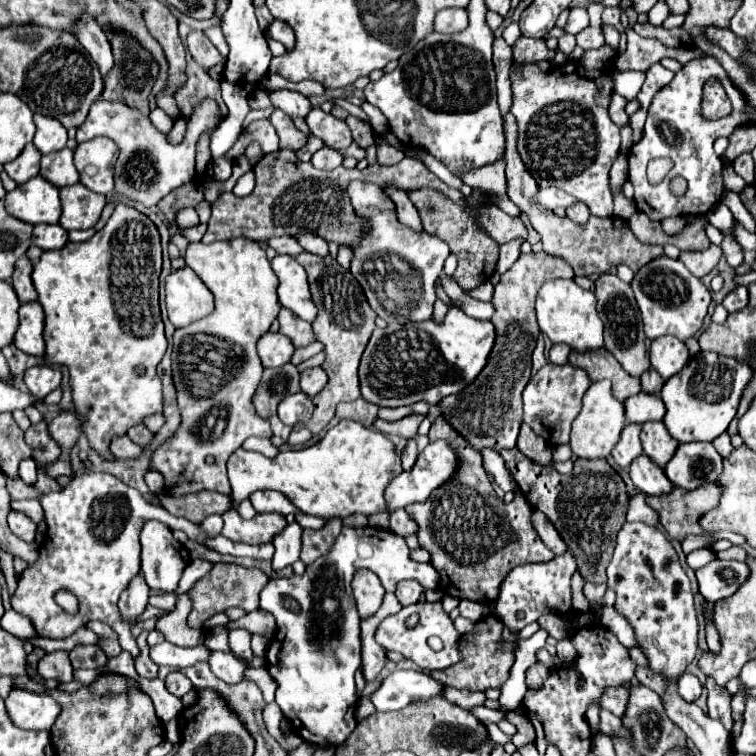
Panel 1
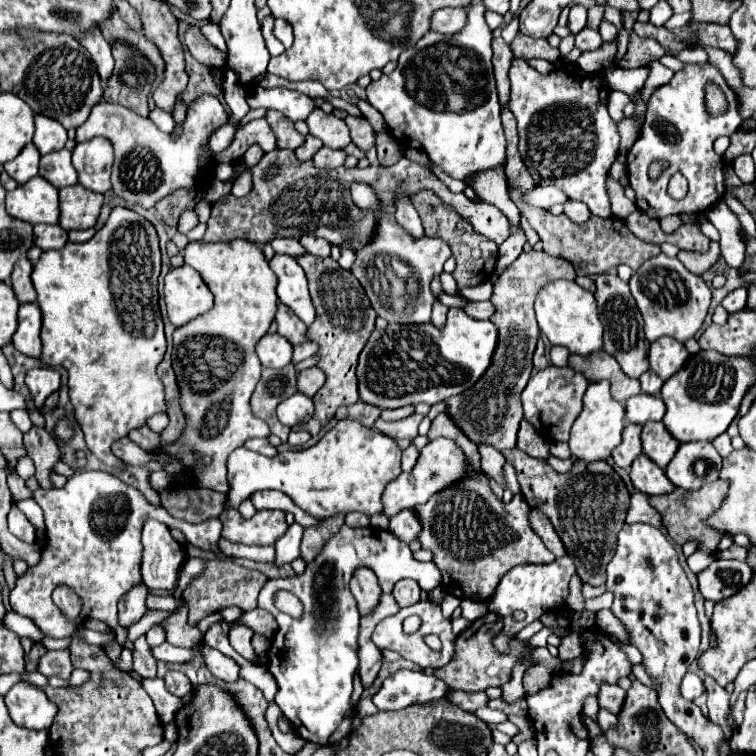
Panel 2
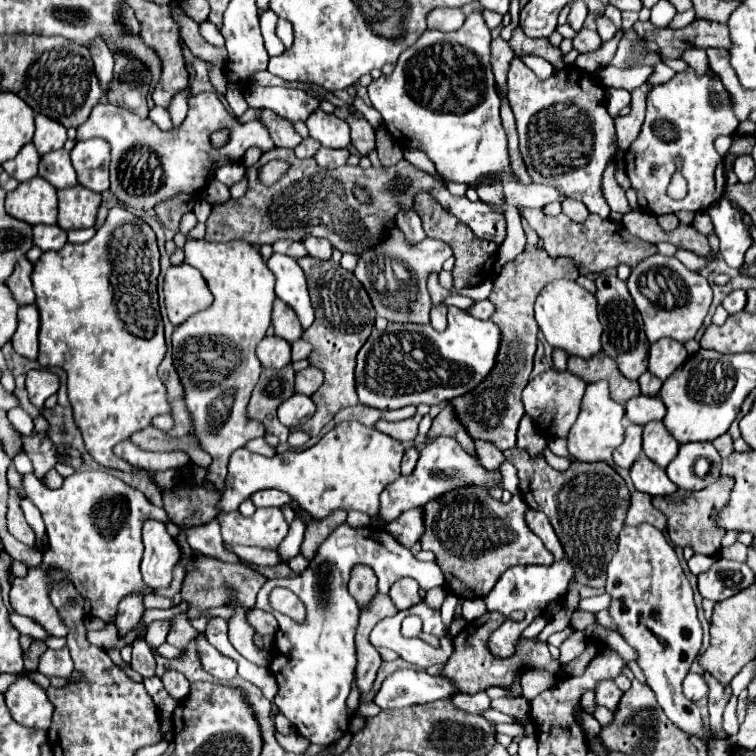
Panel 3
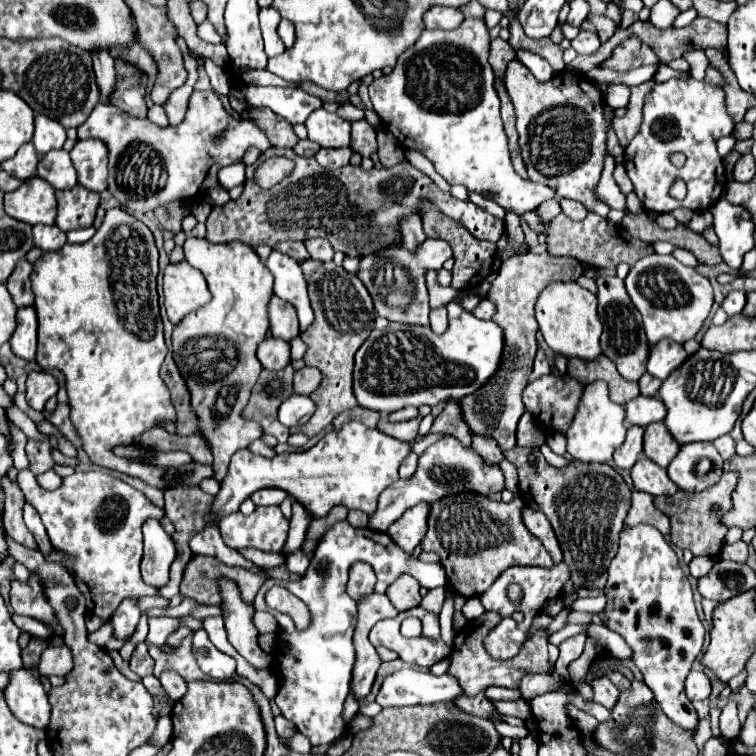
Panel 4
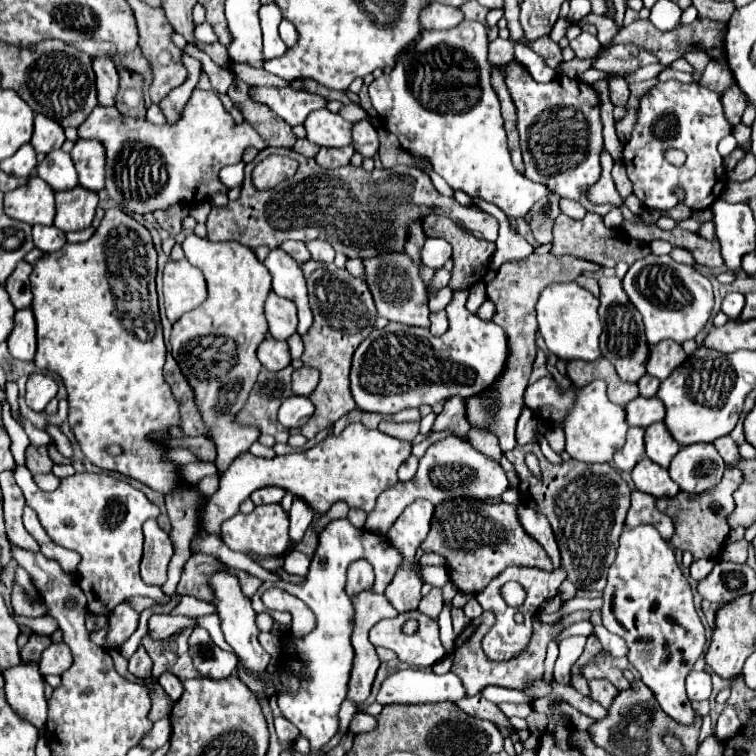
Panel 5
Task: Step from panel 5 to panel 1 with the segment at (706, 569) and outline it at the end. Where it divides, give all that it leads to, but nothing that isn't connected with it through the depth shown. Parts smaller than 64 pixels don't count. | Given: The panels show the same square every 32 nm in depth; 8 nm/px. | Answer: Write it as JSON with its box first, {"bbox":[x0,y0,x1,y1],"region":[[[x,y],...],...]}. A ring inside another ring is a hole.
{"bbox":[686,548,716,570],"region":[[[700,548],[700,550],[690,552],[690,554],[686,556],[686,562],[688,562],[688,566],[690,566],[692,570],[698,570],[698,568],[706,566],[708,562],[712,562],[714,558],[716,558],[716,554],[714,554],[712,550],[708,550],[708,548]]]}

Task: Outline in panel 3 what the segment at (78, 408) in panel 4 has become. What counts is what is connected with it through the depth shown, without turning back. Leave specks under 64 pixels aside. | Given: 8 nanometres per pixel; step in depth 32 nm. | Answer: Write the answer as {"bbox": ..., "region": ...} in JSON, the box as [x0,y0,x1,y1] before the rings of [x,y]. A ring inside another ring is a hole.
{"bbox":[32,206,170,472],"region":[[[122,206],[110,210],[104,226],[94,234],[92,240],[84,244],[66,244],[62,250],[44,252],[34,264],[32,284],[36,290],[36,304],[40,310],[40,356],[38,362],[44,368],[60,366],[68,374],[68,398],[74,408],[74,420],[82,430],[86,450],[102,466],[118,468],[124,472],[136,470],[126,460],[114,456],[114,444],[130,438],[130,434],[150,426],[150,420],[158,414],[170,414],[170,404],[166,400],[166,388],[158,378],[156,370],[166,354],[164,328],[158,328],[152,338],[134,336],[130,332],[130,314],[120,306],[122,294],[112,290],[110,284],[110,232],[118,224],[138,224],[138,228],[150,228],[142,218],[136,218]]]}

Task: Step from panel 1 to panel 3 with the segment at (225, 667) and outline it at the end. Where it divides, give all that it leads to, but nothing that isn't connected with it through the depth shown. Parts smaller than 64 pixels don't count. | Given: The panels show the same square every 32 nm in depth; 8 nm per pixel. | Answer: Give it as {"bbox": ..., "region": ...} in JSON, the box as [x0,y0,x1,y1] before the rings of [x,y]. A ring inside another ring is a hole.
{"bbox":[196,634,238,680],"region":[[[200,634],[196,638],[196,648],[198,648],[198,656],[200,656],[204,670],[210,672],[214,678],[232,680],[236,676],[236,670],[238,670],[236,662],[224,654],[220,654],[214,646],[210,646],[204,638],[204,634]]]}

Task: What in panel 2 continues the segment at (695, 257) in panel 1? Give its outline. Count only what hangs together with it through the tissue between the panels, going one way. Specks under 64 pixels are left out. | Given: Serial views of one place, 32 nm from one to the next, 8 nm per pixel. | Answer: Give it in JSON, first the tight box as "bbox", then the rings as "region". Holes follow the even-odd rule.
{"bbox":[678,242,720,276],"region":[[[710,242],[710,250],[706,250],[704,254],[696,254],[696,252],[680,252],[678,260],[696,276],[702,276],[706,270],[710,270],[720,258],[720,246],[718,242]]]}

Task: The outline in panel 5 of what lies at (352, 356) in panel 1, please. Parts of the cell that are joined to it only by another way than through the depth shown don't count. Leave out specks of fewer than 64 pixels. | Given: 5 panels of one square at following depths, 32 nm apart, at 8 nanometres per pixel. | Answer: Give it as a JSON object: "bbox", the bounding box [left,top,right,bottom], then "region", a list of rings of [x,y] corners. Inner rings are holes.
{"bbox":[300,260,376,438],"region":[[[308,260],[302,264],[302,272],[308,282],[310,308],[314,312],[314,324],[302,336],[306,346],[302,362],[304,366],[314,366],[320,370],[320,384],[310,394],[316,412],[312,414],[308,424],[300,428],[300,434],[304,434],[306,438],[314,438],[320,430],[330,428],[334,420],[338,420],[338,416],[344,416],[346,412],[352,412],[356,408],[356,402],[350,394],[352,354],[360,346],[360,342],[372,332],[376,308],[366,282],[350,276],[344,268],[338,268],[332,262],[324,264]]]}

